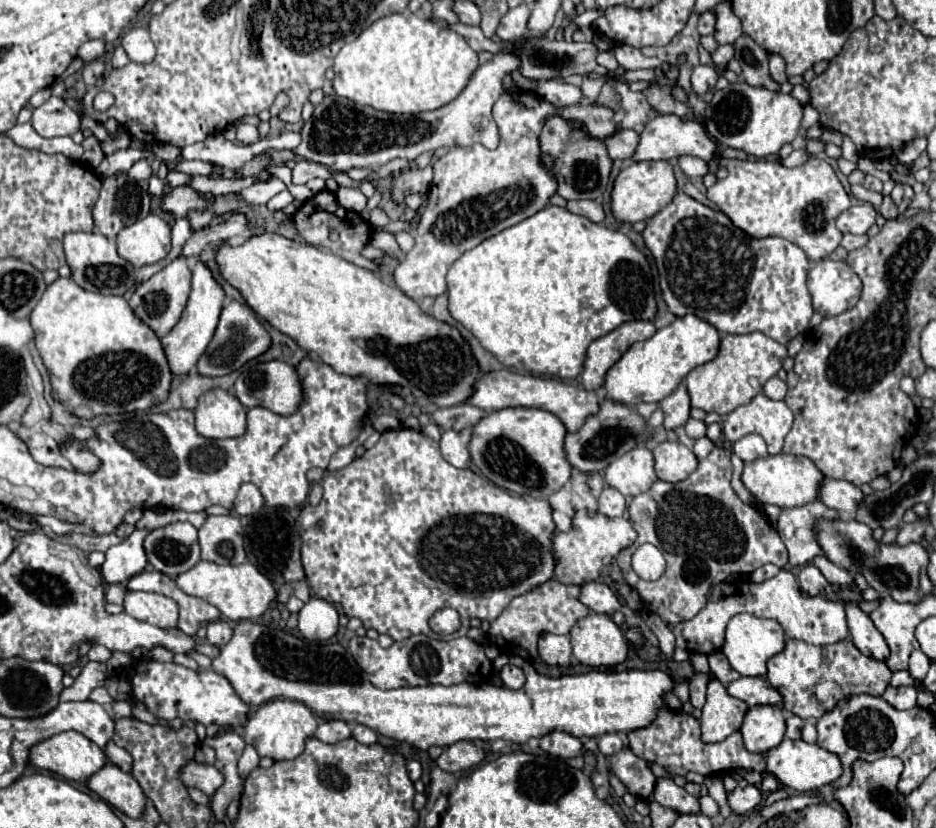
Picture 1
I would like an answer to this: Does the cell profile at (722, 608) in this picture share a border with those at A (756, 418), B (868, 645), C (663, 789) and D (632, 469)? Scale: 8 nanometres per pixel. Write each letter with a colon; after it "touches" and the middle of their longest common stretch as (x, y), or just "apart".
A: apart
B: touches (846, 620)
C: apart
D: apart

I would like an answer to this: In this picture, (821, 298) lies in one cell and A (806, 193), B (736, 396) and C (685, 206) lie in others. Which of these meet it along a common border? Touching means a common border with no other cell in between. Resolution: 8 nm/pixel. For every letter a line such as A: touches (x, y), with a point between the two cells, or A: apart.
A: touches (821, 259)
B: apart
C: touches (808, 290)

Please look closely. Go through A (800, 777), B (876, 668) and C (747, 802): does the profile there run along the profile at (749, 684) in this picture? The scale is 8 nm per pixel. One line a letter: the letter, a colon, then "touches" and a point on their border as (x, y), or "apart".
A: apart
B: touches (775, 689)
C: apart

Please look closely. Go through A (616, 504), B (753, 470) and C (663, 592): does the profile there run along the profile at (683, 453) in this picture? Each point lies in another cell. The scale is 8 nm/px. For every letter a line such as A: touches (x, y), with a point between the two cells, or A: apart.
A: apart
B: apart
C: touches (680, 480)

